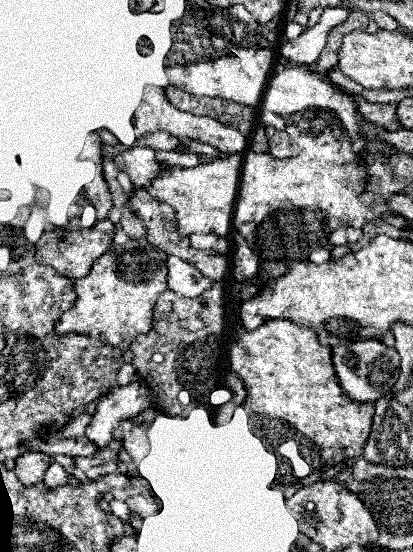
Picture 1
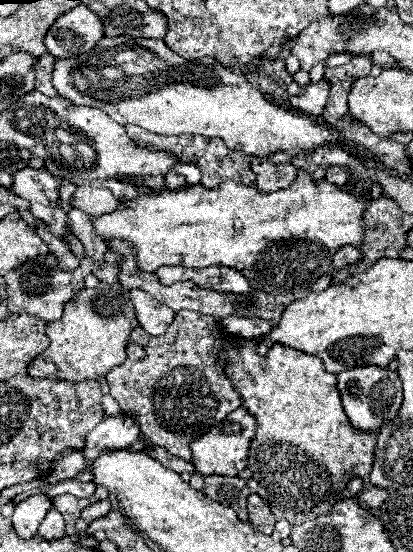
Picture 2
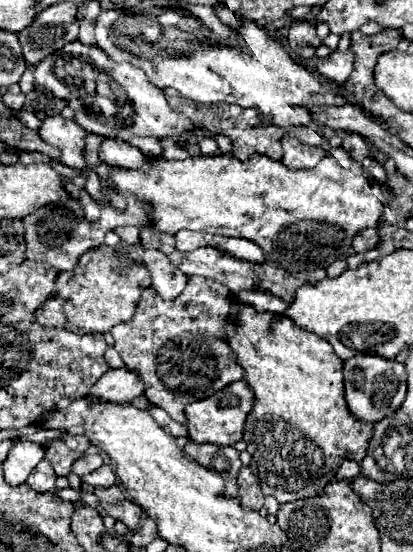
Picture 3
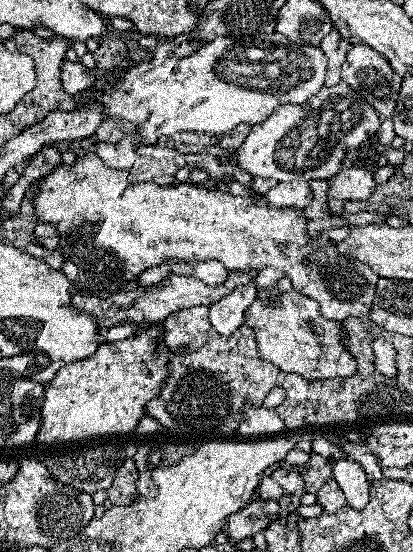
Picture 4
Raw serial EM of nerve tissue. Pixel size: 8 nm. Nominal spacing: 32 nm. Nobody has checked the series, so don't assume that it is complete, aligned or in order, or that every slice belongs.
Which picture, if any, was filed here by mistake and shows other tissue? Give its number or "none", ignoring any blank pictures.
none

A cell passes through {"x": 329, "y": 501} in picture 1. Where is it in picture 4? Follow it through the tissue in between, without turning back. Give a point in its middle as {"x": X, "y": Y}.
{"x": 31, "y": 510}

